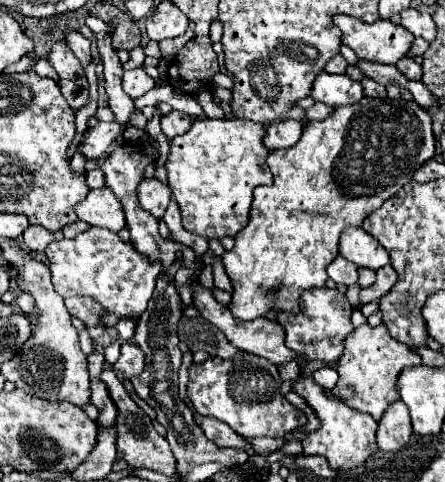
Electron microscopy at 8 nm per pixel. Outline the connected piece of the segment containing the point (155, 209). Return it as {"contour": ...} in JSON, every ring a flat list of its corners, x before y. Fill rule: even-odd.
{"contour":[[148,178,148,180,142,180,138,186,138,200,146,212,150,212,156,220,162,220,172,200,172,192,168,190,166,184,158,182,156,178]]}

